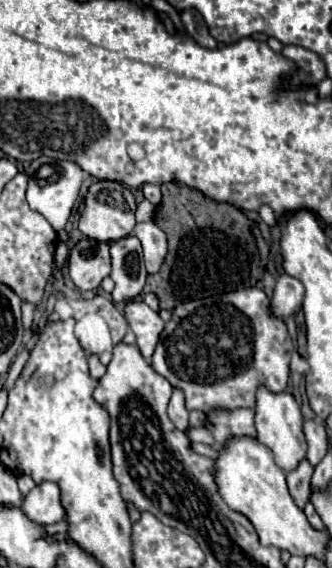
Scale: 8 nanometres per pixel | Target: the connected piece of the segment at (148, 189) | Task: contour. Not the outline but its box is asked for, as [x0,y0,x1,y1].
[143,185,161,207]

